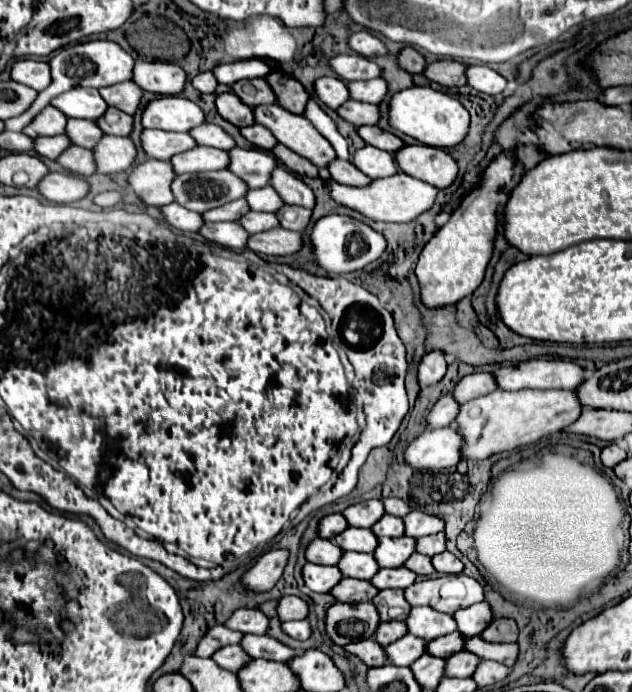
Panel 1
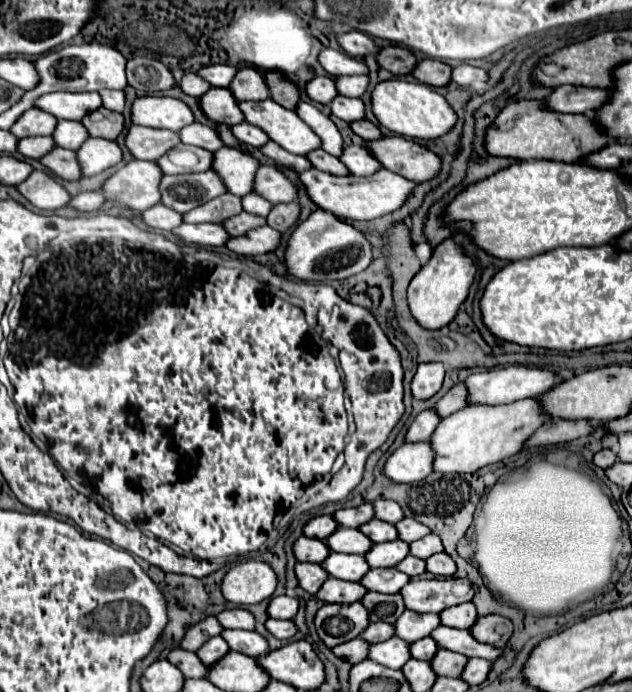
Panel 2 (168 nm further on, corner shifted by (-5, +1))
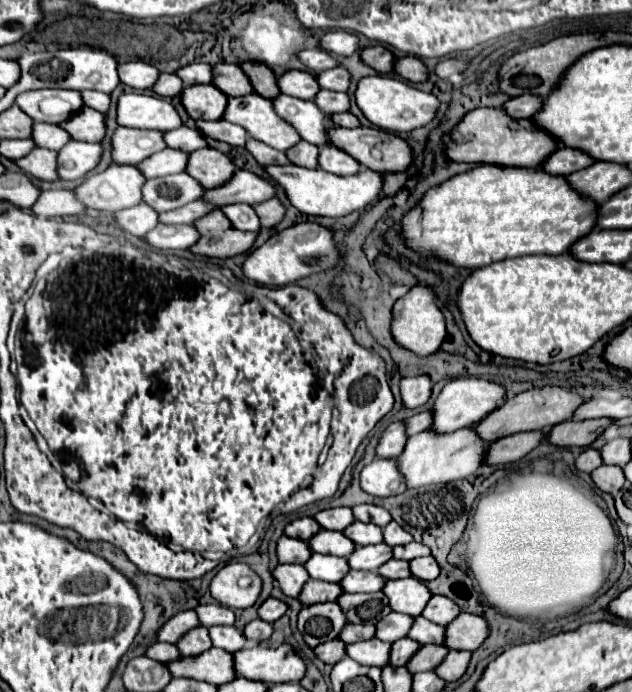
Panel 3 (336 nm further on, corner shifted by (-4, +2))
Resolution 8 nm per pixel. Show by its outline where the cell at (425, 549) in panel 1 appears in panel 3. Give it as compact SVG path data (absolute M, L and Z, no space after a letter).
M410 542L406 546L396 546L394 548L394 558L400 560L414 560L418 556L430 556L430 548L422 542Z

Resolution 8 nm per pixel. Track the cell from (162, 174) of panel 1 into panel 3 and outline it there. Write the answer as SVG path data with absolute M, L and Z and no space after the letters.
M112 164L100 174L84 180L74 194L88 208L102 212L118 212L142 202L142 186L146 176L130 164Z

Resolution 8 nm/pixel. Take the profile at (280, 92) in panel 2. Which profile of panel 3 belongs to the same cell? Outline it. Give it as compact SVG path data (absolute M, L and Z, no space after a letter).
M244 62L242 64L242 70L250 78L256 94L260 94L260 96L264 96L268 100L274 100L276 96L280 96L280 88L278 88L276 76L274 76L274 72L266 64L260 64L260 62Z

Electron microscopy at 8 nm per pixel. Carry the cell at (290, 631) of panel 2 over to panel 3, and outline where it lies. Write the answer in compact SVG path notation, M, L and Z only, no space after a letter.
M260 618L246 624L246 628L244 628L244 636L248 636L248 640L254 642L254 644L266 642L272 636L272 632L274 632L274 626L266 620L260 620Z

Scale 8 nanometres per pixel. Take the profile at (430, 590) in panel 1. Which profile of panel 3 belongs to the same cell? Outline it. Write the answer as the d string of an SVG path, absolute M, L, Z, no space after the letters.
M418 578L388 580L388 584L384 586L384 594L388 596L392 610L410 616L420 616L432 598L430 588Z

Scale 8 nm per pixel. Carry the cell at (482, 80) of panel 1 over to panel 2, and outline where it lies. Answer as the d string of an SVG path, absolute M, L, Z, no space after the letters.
M461 63L461 65L451 69L451 81L455 81L457 85L467 87L473 81L487 81L487 71L481 69L481 67L475 67L475 65Z

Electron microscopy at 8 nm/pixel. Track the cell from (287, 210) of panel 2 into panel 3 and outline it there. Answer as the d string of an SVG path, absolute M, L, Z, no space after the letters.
M272 198L272 200L266 200L264 204L256 204L256 214L260 216L260 222L264 228L274 228L282 222L282 218L286 216L286 206L278 200L278 198Z

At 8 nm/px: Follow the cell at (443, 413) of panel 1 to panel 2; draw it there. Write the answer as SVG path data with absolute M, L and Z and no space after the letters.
M433 409L419 413L419 415L415 417L415 421L411 423L411 427L407 429L407 433L405 433L405 443L427 441L439 421L441 421L441 417L439 417Z

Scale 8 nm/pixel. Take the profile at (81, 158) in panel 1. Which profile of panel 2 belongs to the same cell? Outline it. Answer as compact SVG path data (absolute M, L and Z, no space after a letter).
M53 147L45 157L39 159L49 171L53 171L57 177L67 181L77 181L81 177L79 163L75 159L75 151Z

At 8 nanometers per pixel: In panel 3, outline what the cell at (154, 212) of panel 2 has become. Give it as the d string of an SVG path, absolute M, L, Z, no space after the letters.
M142 202L138 206L118 212L116 220L118 220L118 226L122 228L122 232L134 234L134 236L144 236L144 232L150 232L152 228L156 228L158 212Z

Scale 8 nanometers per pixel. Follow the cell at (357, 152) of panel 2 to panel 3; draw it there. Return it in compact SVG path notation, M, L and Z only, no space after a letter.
M328 144L320 148L320 168L338 176L350 176L350 174L358 174L362 170L362 164L356 162L338 146Z

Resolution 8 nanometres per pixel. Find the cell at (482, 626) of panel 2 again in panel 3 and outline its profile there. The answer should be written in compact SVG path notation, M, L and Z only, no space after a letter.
M462 612L452 624L448 624L448 648L456 650L478 650L490 636L490 626L484 616Z

